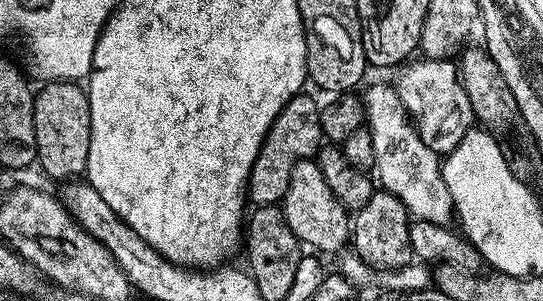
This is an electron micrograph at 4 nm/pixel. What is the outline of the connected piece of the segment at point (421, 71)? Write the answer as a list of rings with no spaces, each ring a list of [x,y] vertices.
[[[413,59],[399,69],[400,77],[394,80],[394,87],[422,142],[426,142],[430,150],[447,154],[454,150],[454,146],[458,146],[458,142],[462,142],[462,138],[466,138],[473,127],[470,98],[460,81],[457,65],[451,59],[419,59]]]

